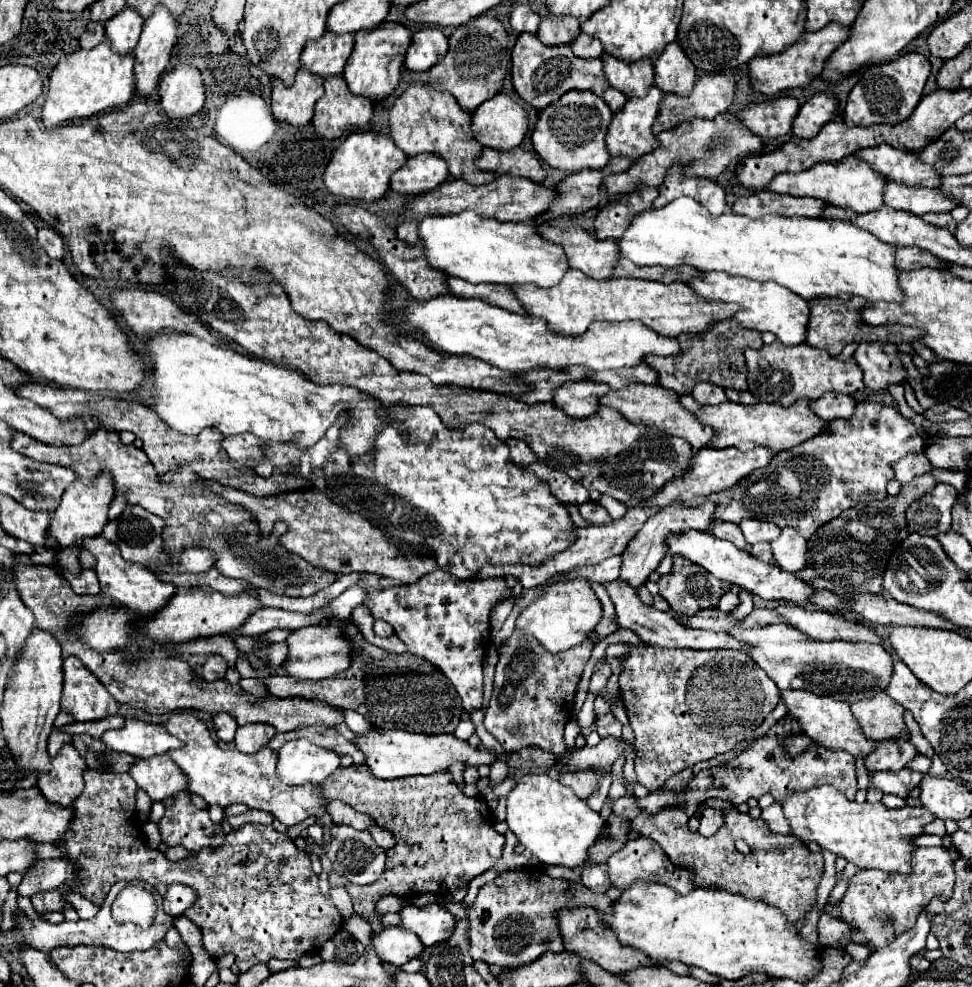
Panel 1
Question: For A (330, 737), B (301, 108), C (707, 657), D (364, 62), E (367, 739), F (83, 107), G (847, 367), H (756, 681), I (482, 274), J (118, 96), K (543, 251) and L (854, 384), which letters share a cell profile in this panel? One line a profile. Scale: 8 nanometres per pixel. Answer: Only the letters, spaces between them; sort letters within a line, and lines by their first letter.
A
B
C H
D
E
F J
G L
I K

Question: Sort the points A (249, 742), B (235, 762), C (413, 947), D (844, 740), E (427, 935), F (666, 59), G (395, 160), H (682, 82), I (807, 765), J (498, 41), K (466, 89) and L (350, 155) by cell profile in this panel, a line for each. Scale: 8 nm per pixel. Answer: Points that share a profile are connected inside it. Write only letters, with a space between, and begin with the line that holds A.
A
B
C
D
E
F H
G L
I
J K

